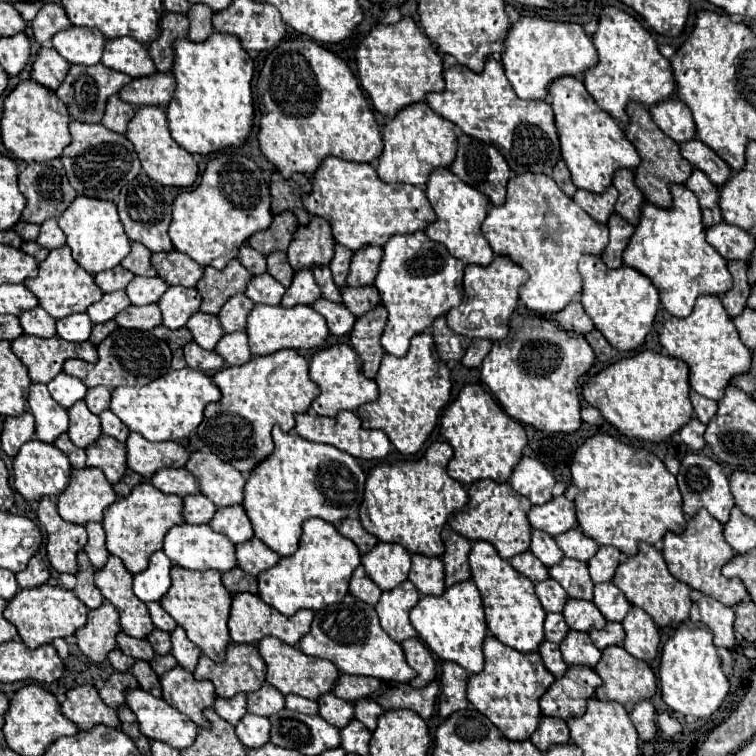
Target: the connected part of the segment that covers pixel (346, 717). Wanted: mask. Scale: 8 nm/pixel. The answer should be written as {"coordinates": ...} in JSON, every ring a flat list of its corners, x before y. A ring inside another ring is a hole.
{"coordinates":[[323,693,317,699,317,703,319,703,319,715,327,723,331,723,339,729,353,719,353,703,347,703,345,699,335,697,333,693]]}

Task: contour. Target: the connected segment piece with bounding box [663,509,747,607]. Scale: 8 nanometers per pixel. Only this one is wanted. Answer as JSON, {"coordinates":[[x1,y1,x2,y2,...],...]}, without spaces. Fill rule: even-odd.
{"coordinates":[[705,509,697,511,689,521,683,533,673,533,667,531,667,535,663,537,663,557,665,563,669,567,669,573,687,583,689,587,701,591,703,595,715,597,717,601,721,601,723,605,737,605,745,595,747,589,743,585,743,581,739,579,727,579,721,575,721,567,733,557,733,549,727,545,727,541,723,539,723,527,719,521,715,521]]}

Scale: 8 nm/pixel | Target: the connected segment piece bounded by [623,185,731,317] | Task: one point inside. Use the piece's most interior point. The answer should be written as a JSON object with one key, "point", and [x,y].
{"point":[668,245]}

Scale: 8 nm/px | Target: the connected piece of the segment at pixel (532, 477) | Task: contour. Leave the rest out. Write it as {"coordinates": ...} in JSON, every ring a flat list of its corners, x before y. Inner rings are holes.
{"coordinates":[[523,455,519,463,513,467,509,485,517,493,525,495,533,505,541,505,553,497,551,491,555,485,555,477,545,469,543,463]]}

